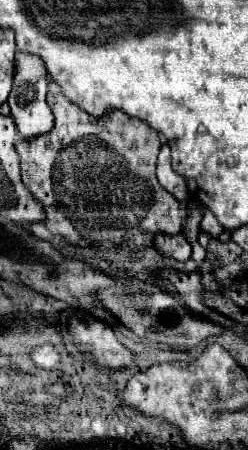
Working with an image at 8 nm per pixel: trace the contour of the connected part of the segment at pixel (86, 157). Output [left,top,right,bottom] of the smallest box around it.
[16,82,182,252]

